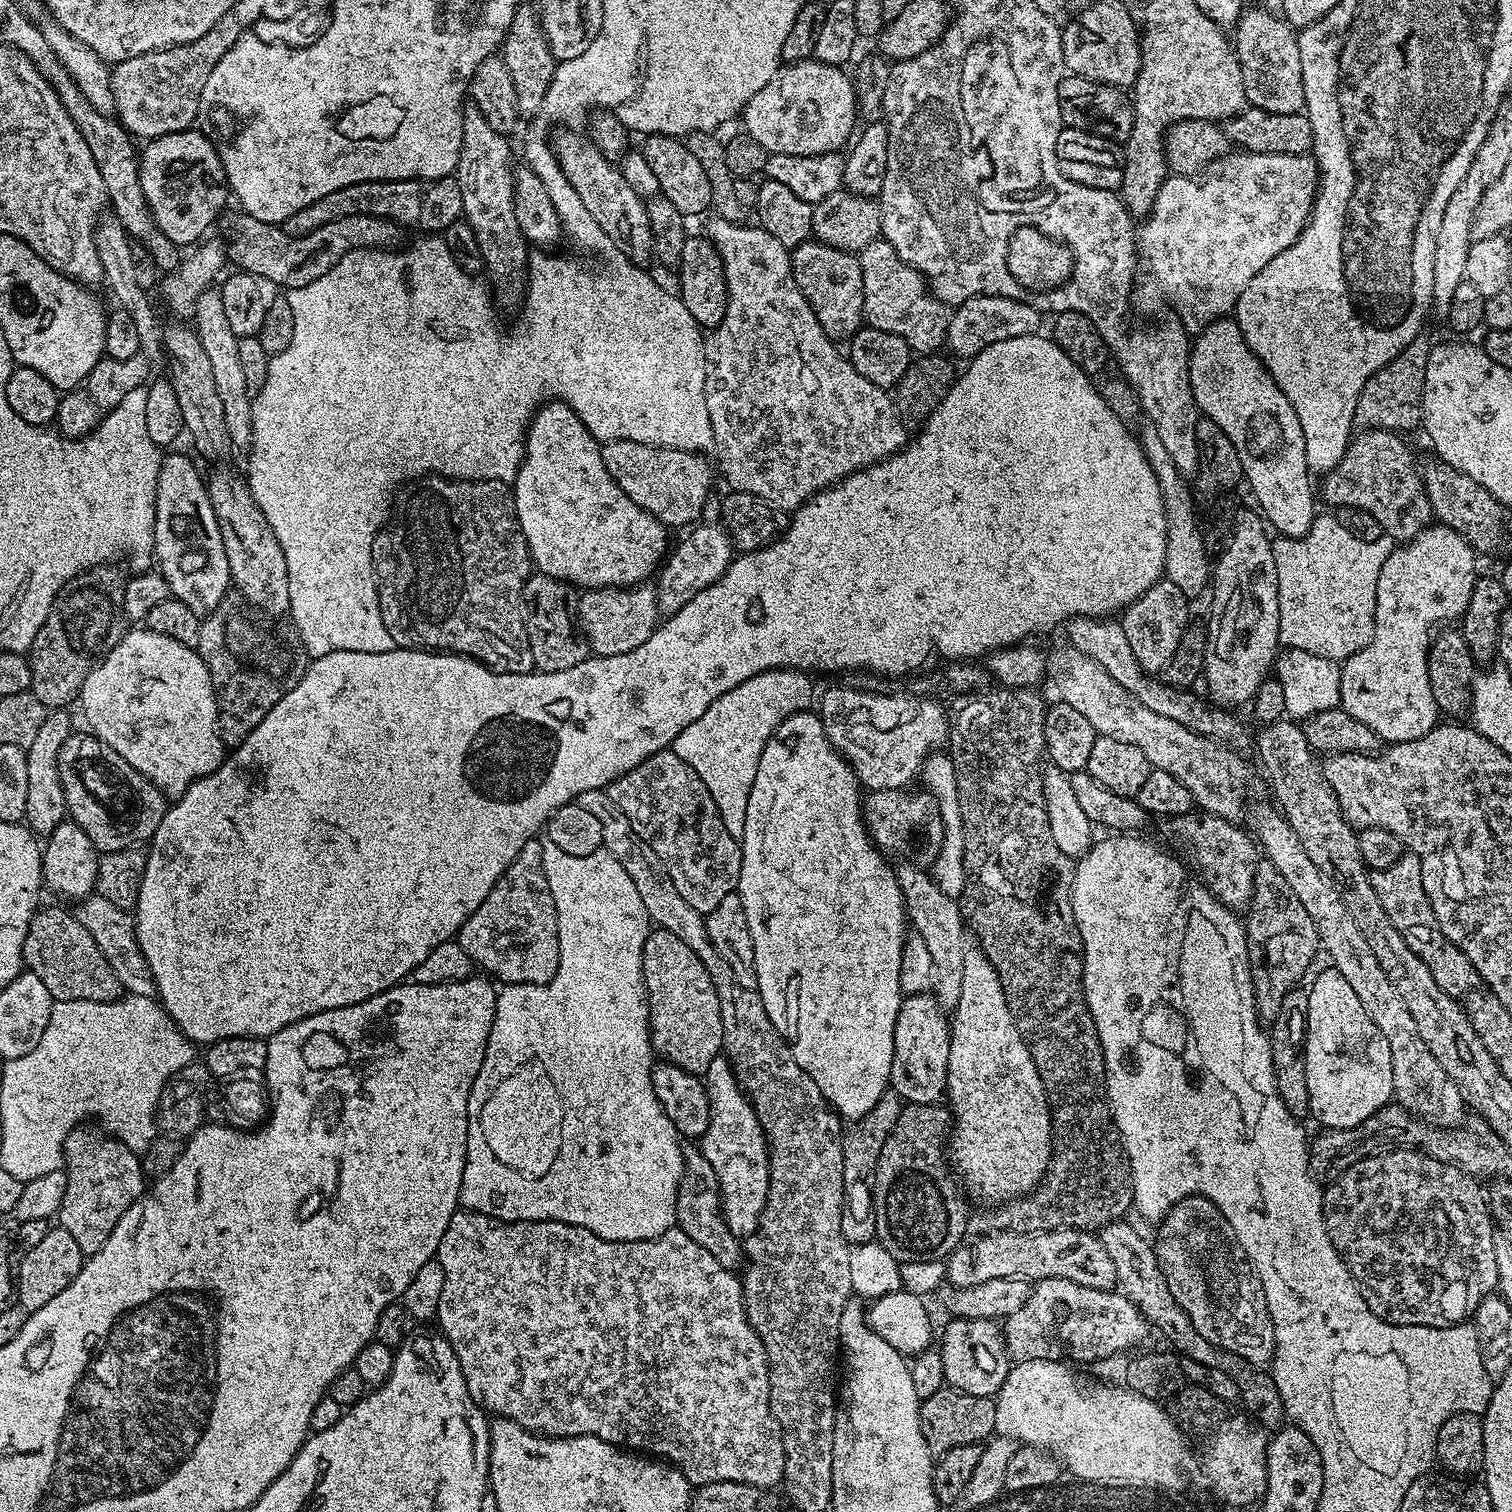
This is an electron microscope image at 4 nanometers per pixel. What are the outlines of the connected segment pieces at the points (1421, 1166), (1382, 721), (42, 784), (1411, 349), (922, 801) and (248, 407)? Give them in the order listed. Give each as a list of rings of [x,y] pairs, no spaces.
[[[1397,1147],[1395,1150],[1384,1150],[1379,1154],[1365,1156],[1349,1164],[1348,1169],[1331,1181],[1324,1193],[1324,1221],[1330,1234],[1330,1242],[1338,1250],[1338,1254],[1346,1262],[1354,1279],[1359,1282],[1368,1301],[1370,1310],[1378,1318],[1391,1324],[1402,1326],[1430,1326],[1431,1328],[1449,1328],[1452,1324],[1463,1324],[1475,1313],[1485,1296],[1493,1295],[1498,1288],[1498,1258],[1496,1257],[1496,1242],[1498,1228],[1494,1223],[1489,1197],[1480,1189],[1481,1181],[1468,1175],[1455,1164],[1444,1164],[1426,1152],[1415,1148]]]
[[[1436,522],[1403,546],[1393,547],[1378,574],[1372,637],[1367,646],[1358,650],[1358,654],[1343,661],[1340,670],[1340,707],[1358,718],[1362,726],[1370,726],[1370,730],[1374,730],[1374,734],[1378,734],[1381,741],[1389,745],[1414,742],[1438,723],[1434,690],[1430,690],[1428,651],[1437,629],[1447,625],[1444,624],[1447,620],[1459,621],[1466,606],[1470,606],[1472,591],[1478,579],[1476,559],[1477,553],[1467,540],[1445,524]]]
[[[64,710],[49,711],[48,717],[42,722],[34,742],[26,749],[28,757],[26,758],[26,814],[24,820],[27,827],[31,828],[37,837],[46,838],[54,831],[58,825],[65,823],[68,816],[68,807],[66,806],[66,794],[62,790],[62,778],[58,774],[58,754],[66,742],[68,736],[73,735],[72,720],[68,717],[69,713]]]
[[[1421,334],[1398,354],[1382,370],[1368,379],[1358,398],[1353,425],[1360,430],[1379,430],[1405,434],[1411,428],[1419,429],[1424,418],[1424,383],[1426,382],[1426,362],[1430,351],[1427,335]]]
[[[903,788],[871,790],[863,797],[862,811],[868,836],[885,857],[907,857],[904,855],[911,850],[912,843],[919,836],[924,836],[924,848],[932,853],[935,853],[944,842],[944,819],[940,813],[939,802],[927,790],[912,791]]]
[[[209,290],[201,294],[196,303],[194,327],[202,350],[210,361],[210,370],[214,373],[214,390],[222,402],[222,411],[226,414],[226,430],[230,434],[233,449],[251,449],[252,446],[252,402],[253,397],[246,394],[246,381],[242,374],[242,365],[238,359],[238,342],[240,337],[230,330],[226,312],[222,310],[222,298],[219,291]]]

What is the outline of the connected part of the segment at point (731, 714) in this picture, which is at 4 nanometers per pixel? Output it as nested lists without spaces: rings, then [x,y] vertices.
[[[795,670],[758,674],[722,694],[698,722],[690,722],[690,726],[674,738],[671,752],[678,754],[678,758],[702,778],[702,786],[710,790],[710,798],[714,798],[714,806],[718,806],[718,814],[732,836],[743,837],[746,830],[746,802],[750,802],[750,786],[754,786],[758,758],[762,758],[766,742],[770,742],[774,730],[778,730],[786,718],[813,707],[812,680],[809,673]]]

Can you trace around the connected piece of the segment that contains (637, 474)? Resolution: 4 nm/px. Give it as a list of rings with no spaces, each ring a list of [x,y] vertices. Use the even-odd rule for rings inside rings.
[[[633,440],[607,441],[600,453],[614,482],[618,482],[618,486],[639,508],[653,512],[664,525],[691,525],[701,519],[700,511],[712,492],[712,472],[703,455]]]

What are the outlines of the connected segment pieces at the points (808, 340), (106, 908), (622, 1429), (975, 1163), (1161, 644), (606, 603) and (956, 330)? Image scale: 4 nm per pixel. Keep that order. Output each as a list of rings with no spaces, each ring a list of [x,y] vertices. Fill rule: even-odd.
[[[712,218],[708,224],[707,239],[711,240],[718,254],[724,260],[724,277],[728,287],[728,305],[726,306],[726,318],[722,318],[720,325],[707,333],[704,341],[704,353],[706,354],[706,410],[710,410],[710,426],[712,427],[712,443],[714,452],[720,455],[720,472],[729,485],[729,489],[760,496],[773,509],[782,512],[796,511],[814,493],[843,480],[852,472],[859,472],[861,468],[869,464],[877,464],[878,461],[893,456],[900,451],[910,439],[909,429],[905,421],[900,419],[896,410],[893,397],[885,389],[874,386],[870,378],[862,378],[858,370],[854,370],[851,360],[843,351],[840,352],[832,337],[822,330],[818,318],[814,318],[814,310],[810,310],[810,302],[802,294],[798,282],[794,282],[792,273],[792,257],[790,249],[782,246],[774,234],[770,234],[765,228],[753,226],[748,228],[747,223],[731,224],[719,218]]]
[[[95,894],[84,897],[79,901],[77,908],[80,909],[75,909],[76,919],[82,922],[82,926],[86,926],[86,930],[90,932],[90,938],[98,942],[98,950],[102,950],[106,962],[110,962],[121,989],[134,996],[155,997],[156,983],[152,981],[152,971],[138,946],[133,913],[129,909],[114,906],[114,902],[106,902],[106,898]]]
[[[457,1210],[452,1216],[446,1234],[442,1234],[442,1242],[438,1246],[435,1259],[440,1261],[444,1275],[442,1298],[438,1298],[435,1323],[442,1335],[450,1342],[450,1346],[458,1358],[458,1366],[462,1366],[462,1374],[466,1378],[466,1390],[470,1390],[470,1398],[474,1398],[474,1402],[483,1406],[489,1413],[496,1412],[492,1414],[518,1422],[523,1428],[528,1428],[541,1436],[593,1436],[602,1438],[625,1450],[639,1450],[641,1453],[663,1458],[667,1463],[679,1468],[682,1475],[694,1486],[710,1482],[742,1482],[761,1490],[767,1490],[767,1488],[774,1487],[775,1484],[777,1487],[783,1481],[784,1467],[786,1466],[783,1430],[775,1420],[774,1414],[771,1413],[770,1374],[768,1373],[766,1350],[762,1338],[758,1338],[754,1326],[750,1326],[748,1321],[748,1315],[744,1309],[744,1286],[741,1277],[733,1269],[722,1266],[722,1262],[718,1262],[718,1258],[714,1258],[714,1254],[710,1254],[704,1247],[698,1246],[698,1242],[694,1242],[694,1238],[690,1238],[690,1234],[686,1234],[682,1229],[674,1226],[658,1238],[639,1240],[638,1242],[610,1242],[606,1238],[598,1238],[598,1234],[594,1234],[582,1226],[574,1226],[557,1220],[496,1220],[493,1216],[487,1216],[481,1212]]]
[[[979,946],[965,947],[962,954],[962,995],[958,997],[958,1006],[950,1012],[950,1058],[946,1100],[950,1105],[950,1135],[946,1140],[946,1160],[973,1201],[985,1200],[986,1203],[992,1204],[991,1206],[999,1206],[1009,1200],[1027,1196],[1044,1179],[1052,1157],[1052,1111],[1048,1108],[1048,1095],[1038,1074],[1038,1066],[1034,1066],[1034,1058],[1030,1058],[1030,1050],[1022,1034],[1018,1034],[1018,1026],[1010,1014],[1010,1006],[1006,1002],[1006,994],[1002,990],[998,972],[994,970],[994,966]]]
[[[1167,578],[1156,581],[1150,590],[1143,592],[1140,597],[1129,604],[1122,612],[1122,623],[1126,632],[1126,639],[1135,658],[1149,674],[1163,673],[1166,662],[1178,650],[1178,642],[1182,642],[1182,634],[1190,627],[1188,620],[1188,603],[1190,597]]]
[[[633,586],[627,590],[590,588],[579,595],[580,601],[574,604],[574,616],[583,639],[587,640],[589,649],[597,656],[630,654],[630,650],[642,646],[642,642],[650,638],[661,619],[656,605],[656,589],[652,586]]]
[[[975,296],[955,305],[948,322],[946,344],[958,355],[964,356],[963,358],[971,358],[986,350],[986,346],[994,342],[1006,342],[1006,338],[1037,335],[1041,331],[1040,319],[1042,319],[1040,309],[1026,302],[1001,296]]]

